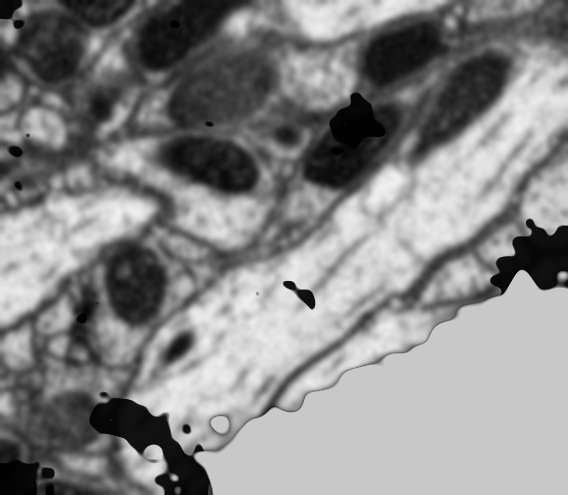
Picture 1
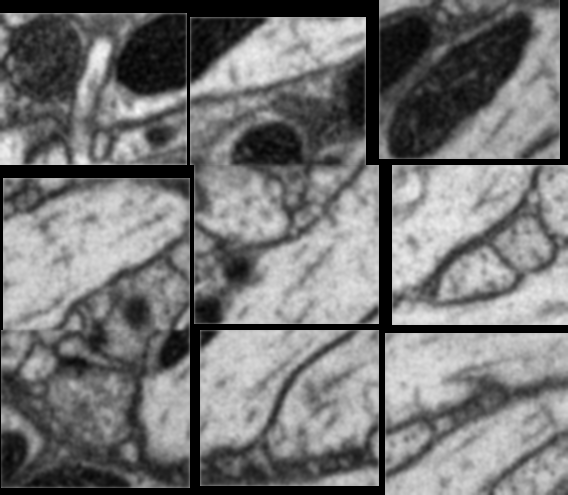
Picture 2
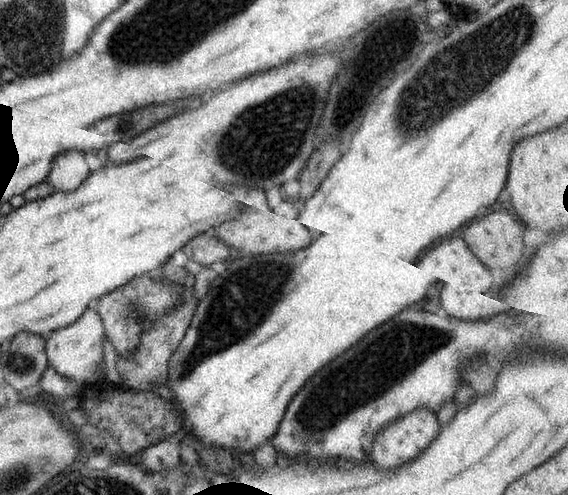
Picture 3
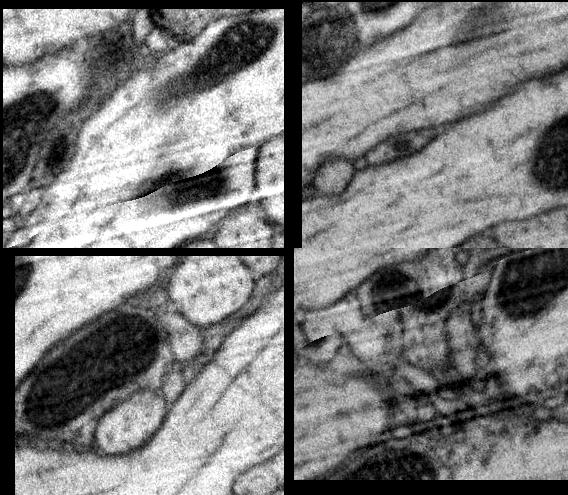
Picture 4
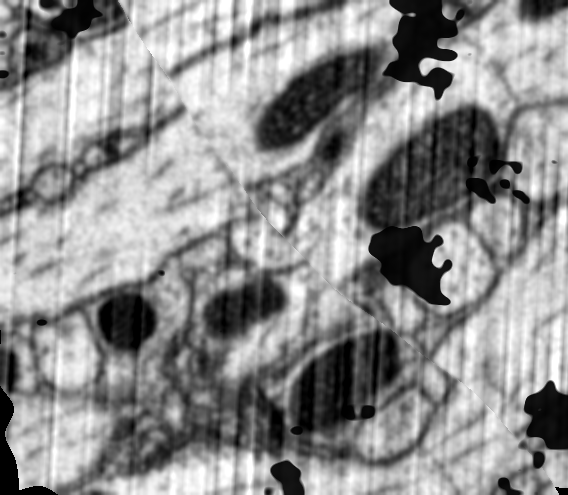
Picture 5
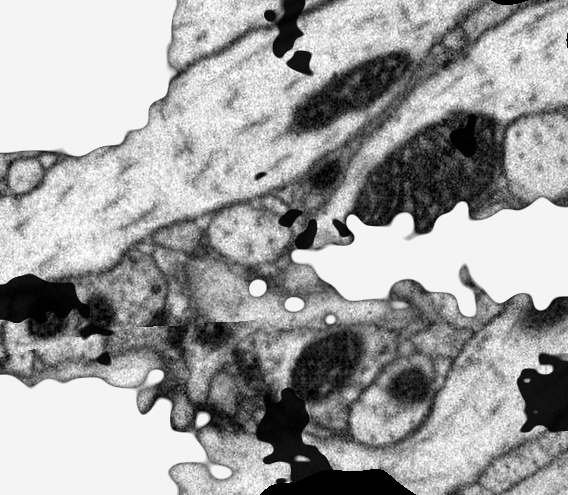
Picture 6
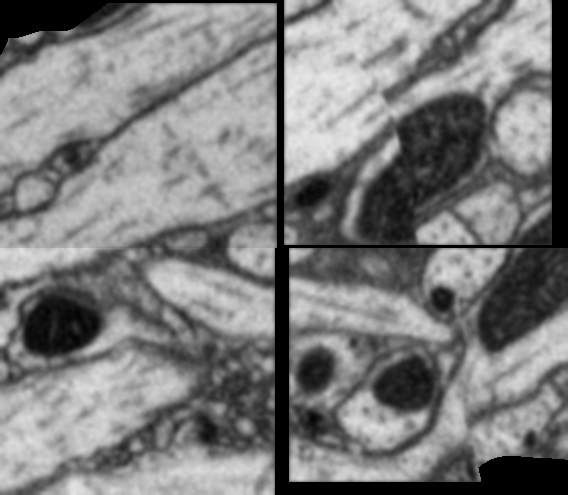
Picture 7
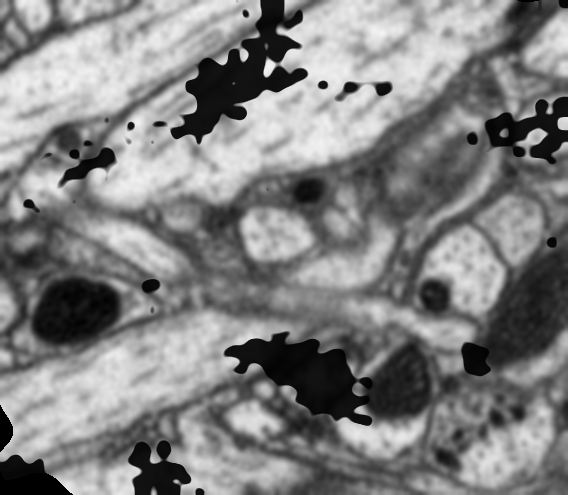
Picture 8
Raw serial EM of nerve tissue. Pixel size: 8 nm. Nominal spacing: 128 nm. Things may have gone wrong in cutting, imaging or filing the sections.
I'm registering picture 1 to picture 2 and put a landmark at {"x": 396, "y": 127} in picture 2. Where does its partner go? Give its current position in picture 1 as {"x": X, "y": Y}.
{"x": 404, "y": 134}

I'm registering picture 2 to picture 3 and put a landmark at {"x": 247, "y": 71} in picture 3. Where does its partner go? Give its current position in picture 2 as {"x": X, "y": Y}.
{"x": 250, "y": 93}

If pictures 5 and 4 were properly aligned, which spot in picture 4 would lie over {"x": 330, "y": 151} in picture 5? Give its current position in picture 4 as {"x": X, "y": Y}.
{"x": 44, "y": 180}

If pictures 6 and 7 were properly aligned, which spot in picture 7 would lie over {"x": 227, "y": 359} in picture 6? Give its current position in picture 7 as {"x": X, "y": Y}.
{"x": 209, "y": 373}

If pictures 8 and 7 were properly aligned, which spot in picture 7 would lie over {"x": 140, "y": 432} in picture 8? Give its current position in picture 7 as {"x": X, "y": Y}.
{"x": 135, "y": 444}

